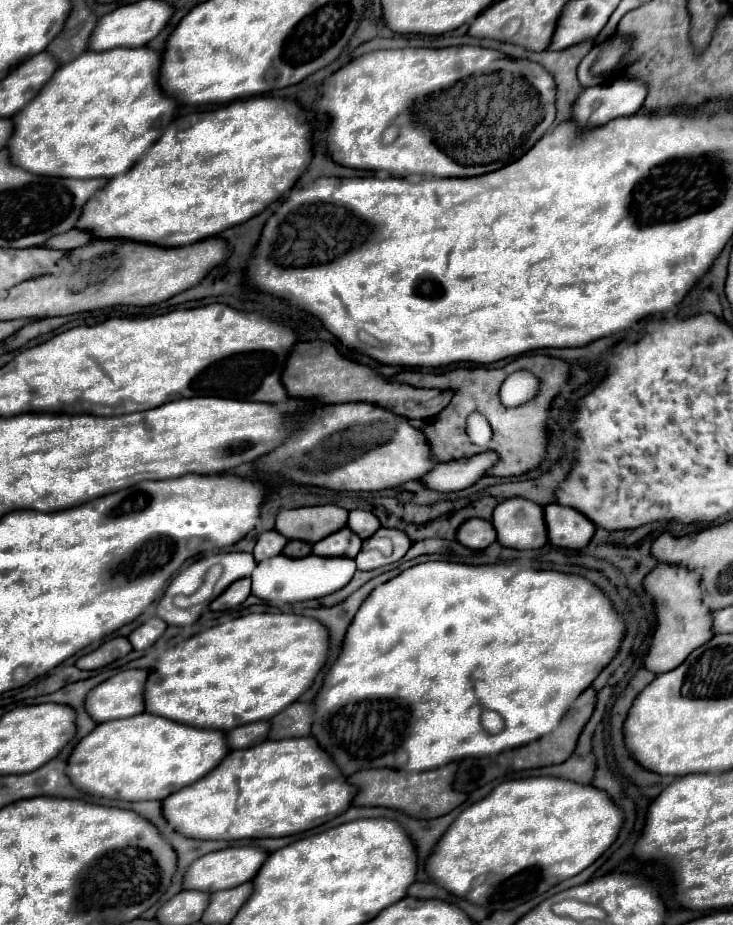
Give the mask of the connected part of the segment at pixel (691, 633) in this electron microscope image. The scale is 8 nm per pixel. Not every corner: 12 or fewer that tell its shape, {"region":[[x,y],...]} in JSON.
{"region":[[660,565],[642,581],[656,609],[644,667],[676,669],[712,639],[694,571]]}

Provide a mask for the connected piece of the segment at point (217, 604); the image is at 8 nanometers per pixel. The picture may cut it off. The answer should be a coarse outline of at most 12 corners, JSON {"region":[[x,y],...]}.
{"region":[[250,579],[232,583],[210,603],[212,611],[226,611],[246,601]]}

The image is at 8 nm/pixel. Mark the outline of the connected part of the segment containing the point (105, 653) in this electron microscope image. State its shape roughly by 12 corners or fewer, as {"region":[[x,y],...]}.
{"region":[[104,641],[76,661],[78,669],[100,669],[128,655],[132,645]]}

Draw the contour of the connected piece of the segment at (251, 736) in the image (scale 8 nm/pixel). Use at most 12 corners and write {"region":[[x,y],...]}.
{"region":[[268,721],[228,731],[228,747],[244,749],[266,741]]}

